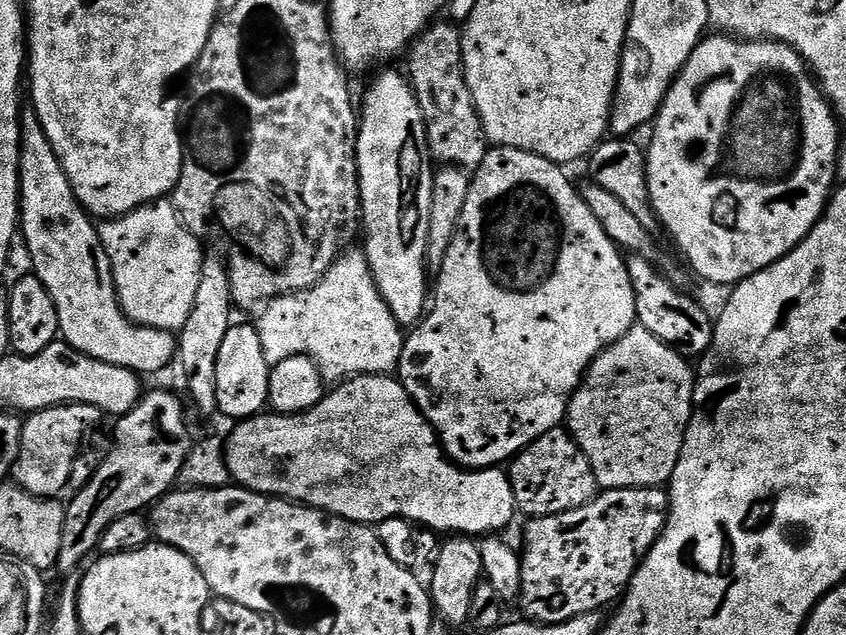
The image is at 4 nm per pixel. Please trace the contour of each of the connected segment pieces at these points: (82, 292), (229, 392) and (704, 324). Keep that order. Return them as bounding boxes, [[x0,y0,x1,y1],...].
[[18,106,177,374],[217,323,272,422],[626,255,713,358]]

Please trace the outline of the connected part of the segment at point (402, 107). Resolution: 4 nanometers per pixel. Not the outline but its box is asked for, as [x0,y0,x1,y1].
[356,72,434,326]

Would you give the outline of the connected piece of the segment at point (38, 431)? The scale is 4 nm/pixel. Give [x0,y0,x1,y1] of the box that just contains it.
[11,404,102,497]

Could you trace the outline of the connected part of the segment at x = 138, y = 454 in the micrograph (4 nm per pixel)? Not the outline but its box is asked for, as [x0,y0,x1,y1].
[55,391,190,573]

